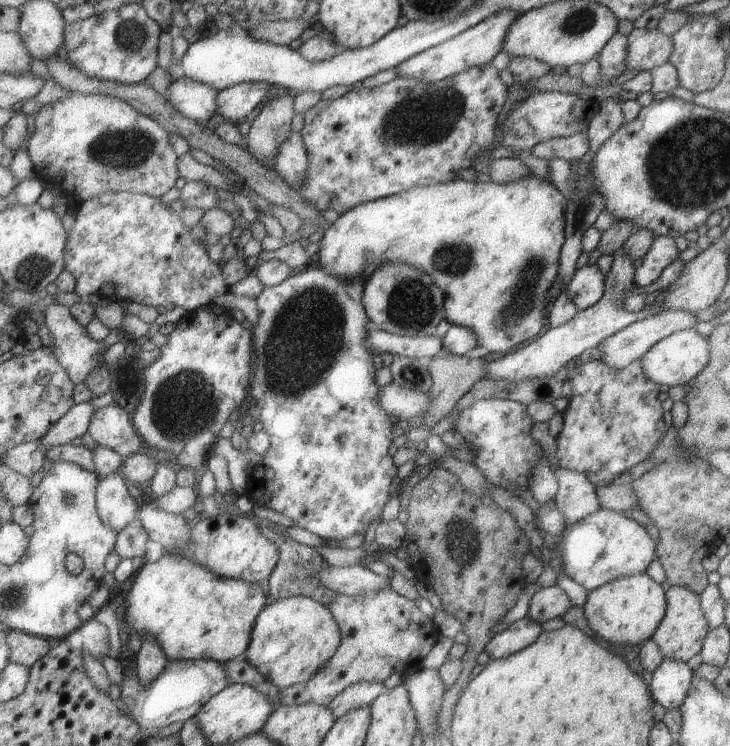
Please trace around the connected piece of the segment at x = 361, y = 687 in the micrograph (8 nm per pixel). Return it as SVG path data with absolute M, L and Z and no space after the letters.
M358 682L348 686L346 690L342 690L328 708L332 710L334 720L342 718L344 714L358 710L362 706L370 706L371 702L385 689L382 682Z

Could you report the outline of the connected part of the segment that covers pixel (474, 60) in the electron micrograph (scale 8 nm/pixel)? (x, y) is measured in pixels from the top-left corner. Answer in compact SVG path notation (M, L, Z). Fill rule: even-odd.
M501 9L493 13L483 22L468 28L451 40L446 40L437 46L424 50L414 57L408 58L397 68L400 77L411 77L417 80L435 82L455 76L471 67L486 65L503 50L509 29L516 23L518 12L511 9Z

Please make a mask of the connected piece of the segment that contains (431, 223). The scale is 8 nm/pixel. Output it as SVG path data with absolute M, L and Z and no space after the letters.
M532 174L507 184L490 181L488 183L465 182L462 179L455 179L446 183L413 187L401 194L356 206L354 209L340 215L338 220L325 233L320 234L320 262L328 273L348 279L364 277L367 280L385 261L401 261L429 273L437 286L445 293L447 314L445 318L452 325L461 325L476 332L479 346L486 347L490 353L502 352L505 355L510 350L515 350L530 342L538 334L542 334L540 330L547 327L546 311L550 304L546 302L545 297L553 292L552 286L559 276L559 259L566 237L565 213L567 205L568 199L550 180L546 181Z

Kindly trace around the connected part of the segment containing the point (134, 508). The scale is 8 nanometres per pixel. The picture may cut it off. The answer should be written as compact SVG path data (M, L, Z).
M120 474L97 475L97 480L95 498L100 521L116 532L123 530L138 515L140 501L130 496L129 484Z

